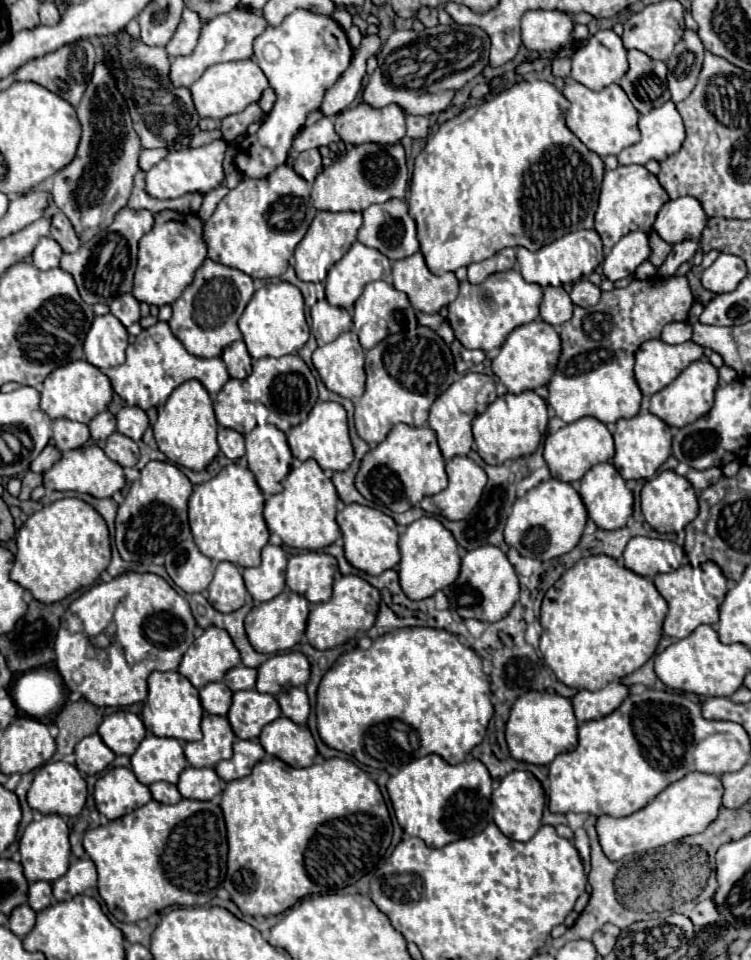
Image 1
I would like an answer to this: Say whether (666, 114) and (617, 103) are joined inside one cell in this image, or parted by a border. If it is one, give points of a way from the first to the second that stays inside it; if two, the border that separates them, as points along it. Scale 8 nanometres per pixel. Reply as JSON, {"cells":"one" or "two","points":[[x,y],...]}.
{"cells":"two","points":[[617,156],[624,148],[633,146],[641,139],[641,132],[638,126],[641,115]]}

